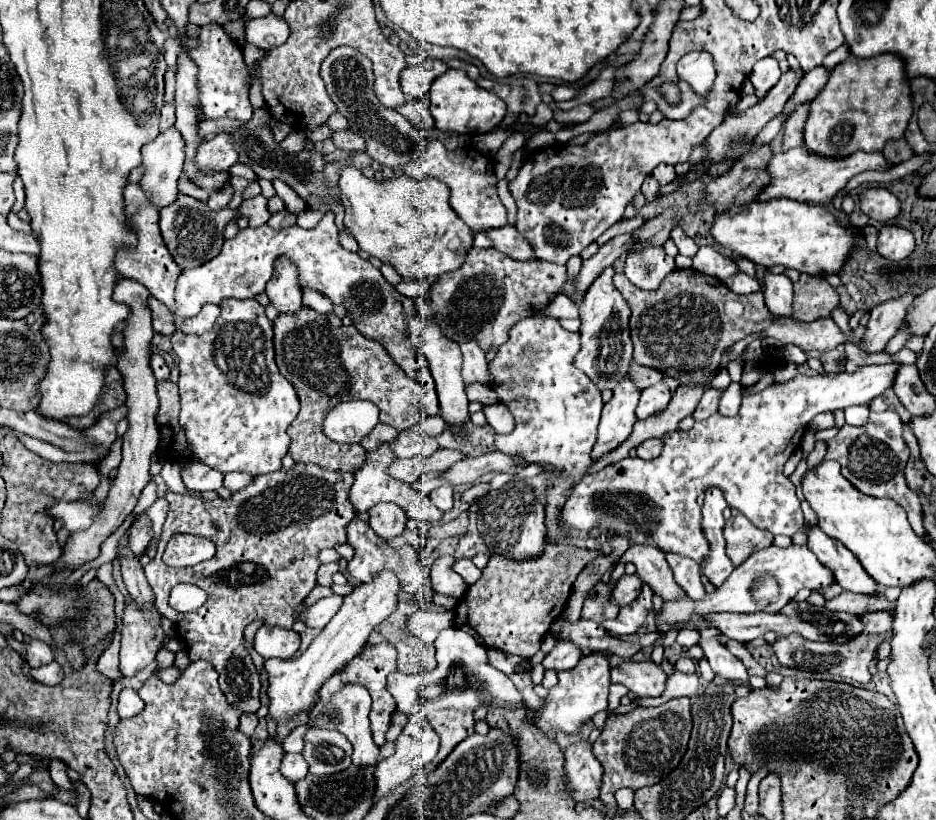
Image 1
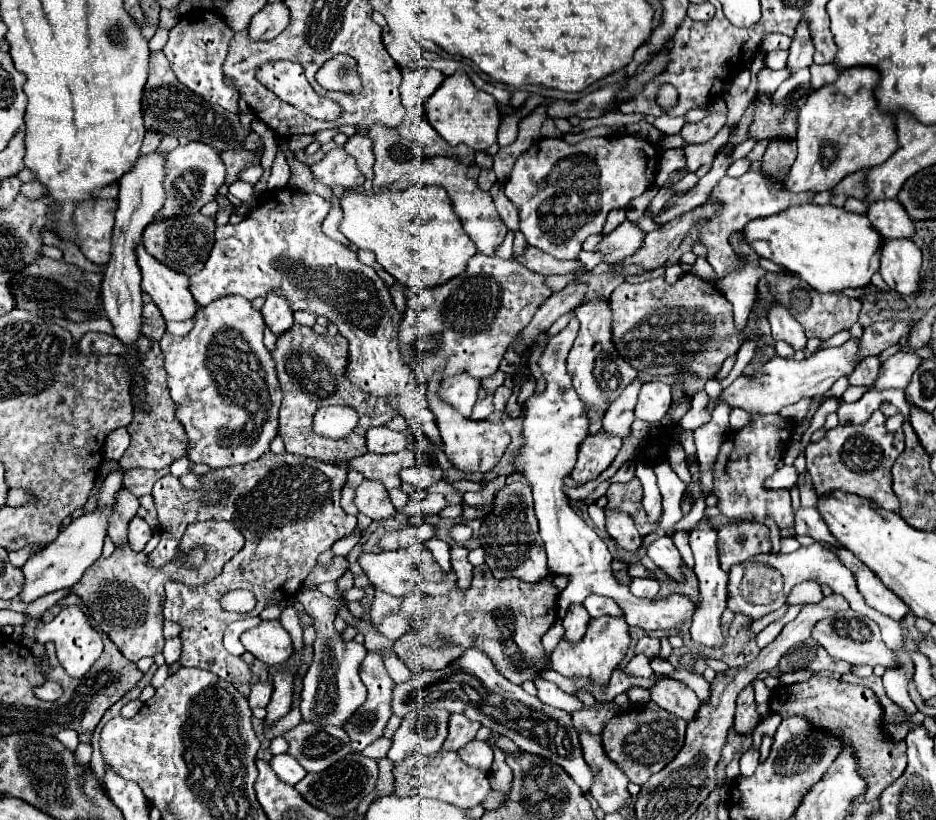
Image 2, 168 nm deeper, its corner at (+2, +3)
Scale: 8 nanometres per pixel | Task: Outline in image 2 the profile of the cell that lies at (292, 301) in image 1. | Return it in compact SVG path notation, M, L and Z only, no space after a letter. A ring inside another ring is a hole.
M270 290L266 296L266 304L260 312L264 316L264 322L270 326L270 330L276 336L286 332L294 324L294 314L292 314L290 302L282 290Z

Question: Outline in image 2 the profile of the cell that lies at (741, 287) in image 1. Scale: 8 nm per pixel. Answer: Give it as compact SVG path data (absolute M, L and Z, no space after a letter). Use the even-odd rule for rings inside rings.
M760 168L758 170L748 170L744 176L740 178L730 178L724 176L718 184L716 190L710 194L712 200L722 204L722 210L716 212L716 218L710 218L708 224L700 230L700 240L702 244L708 246L708 262L710 266L716 270L718 278L724 278L728 274L732 274L734 270L738 270L742 266L740 258L736 256L736 252L732 250L732 246L728 244L728 236L740 228L746 226L746 222L750 222L752 218L764 218L770 214L776 214L780 210L786 210L788 206L794 204L810 204L814 200L814 192L802 192L802 194L792 194L786 190L786 180L788 170L780 170L778 174L764 174Z

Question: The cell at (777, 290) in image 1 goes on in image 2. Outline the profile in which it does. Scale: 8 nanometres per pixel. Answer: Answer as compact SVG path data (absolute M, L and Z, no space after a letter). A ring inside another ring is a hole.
M774 300L768 308L768 322L772 324L772 338L784 340L794 346L794 350L804 350L806 346L806 334L804 328L798 324L798 320L792 316L792 312L782 306L782 302Z

